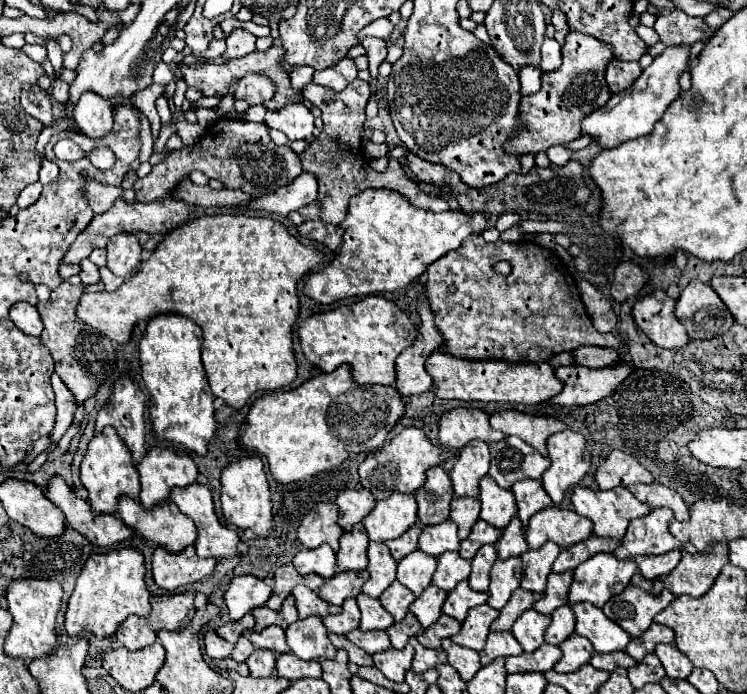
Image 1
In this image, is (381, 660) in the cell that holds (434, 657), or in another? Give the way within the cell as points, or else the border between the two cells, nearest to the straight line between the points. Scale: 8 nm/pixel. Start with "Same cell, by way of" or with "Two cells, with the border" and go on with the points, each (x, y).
Two cells, with the border (409, 643), (414, 647), (415, 650), (415, 654), (411, 663), (411, 669)

